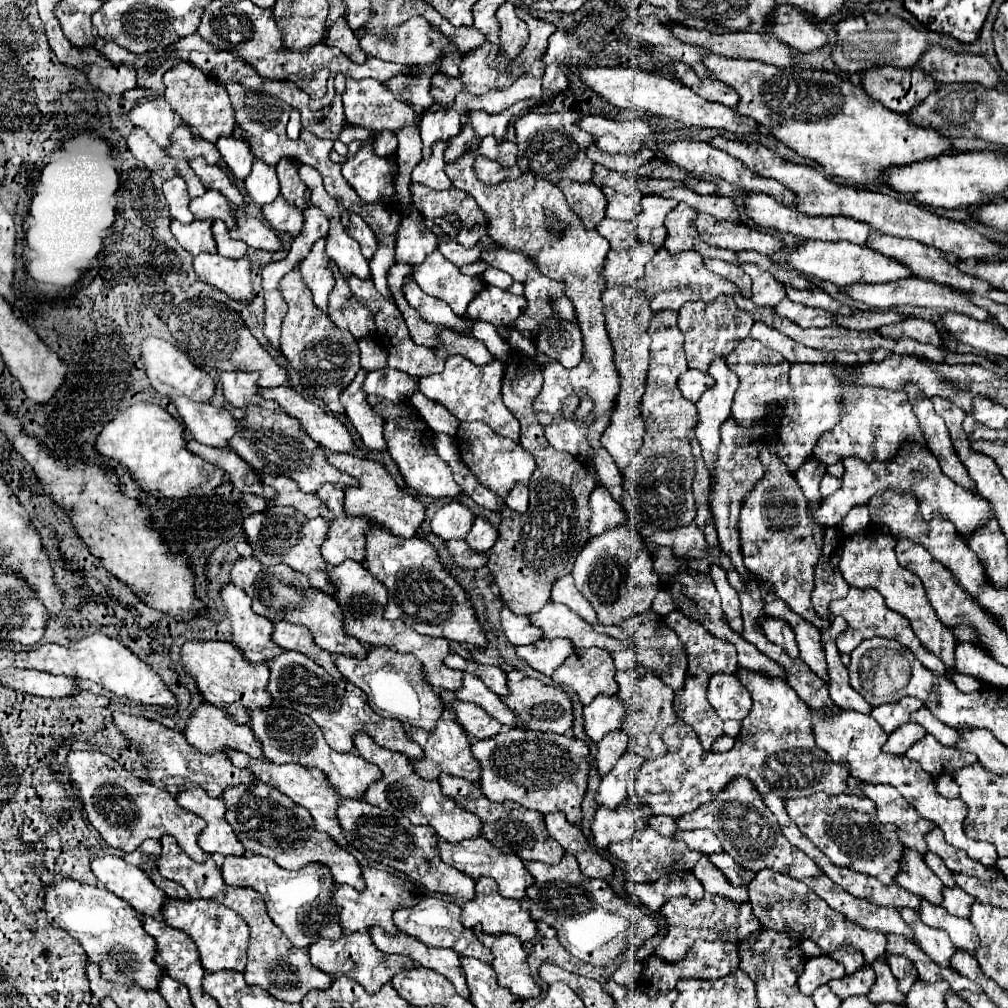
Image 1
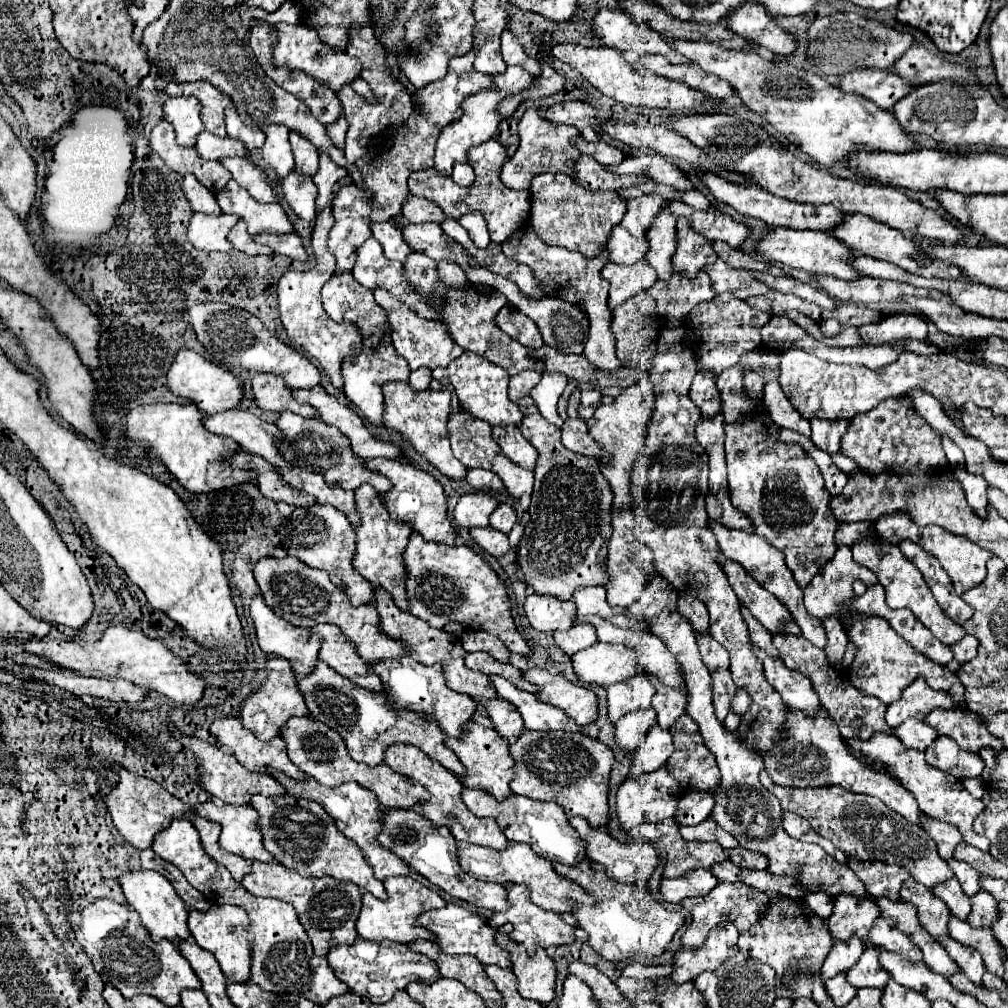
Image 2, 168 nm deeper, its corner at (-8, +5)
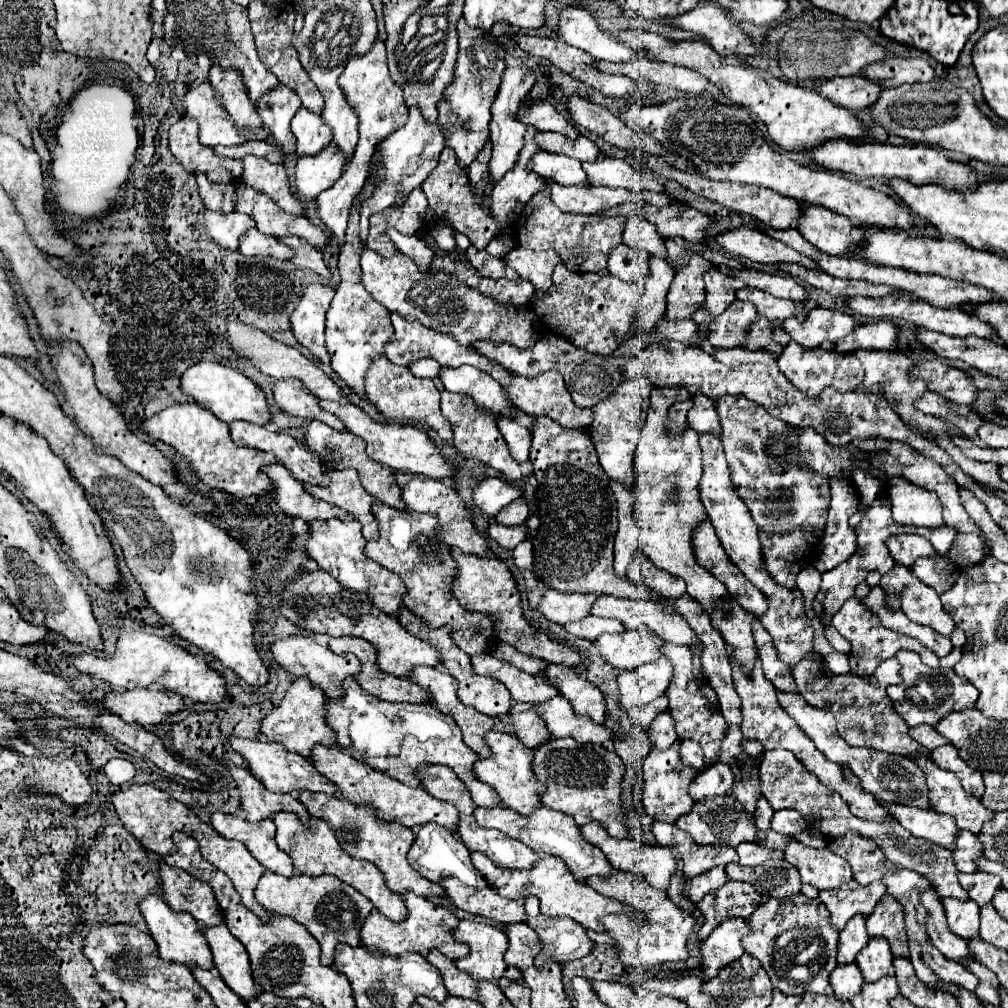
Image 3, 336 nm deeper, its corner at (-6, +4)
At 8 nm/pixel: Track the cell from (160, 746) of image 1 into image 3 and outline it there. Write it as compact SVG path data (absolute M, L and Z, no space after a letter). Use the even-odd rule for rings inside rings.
M226 762L226 768L230 770L232 778L236 780L242 796L242 810L246 812L248 822L260 822L266 818L274 818L278 812L292 812L298 816L302 824L308 824L310 814L302 806L300 800L290 798L290 794L274 794L268 792L260 780L252 778L250 770L238 768L232 762Z

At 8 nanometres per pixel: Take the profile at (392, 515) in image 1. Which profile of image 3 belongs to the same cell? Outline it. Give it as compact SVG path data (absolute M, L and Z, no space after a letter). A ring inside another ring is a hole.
M396 474L396 482L402 488L402 500L406 502L406 510L414 512L426 512L426 514L436 514L440 520L440 540L446 542L452 548L462 550L464 554L476 554L484 556L490 554L490 546L482 534L478 534L474 522L472 522L472 510L462 502L458 496L456 488L448 480L432 480L426 476L416 476L416 474ZM420 502L420 506L416 506Z

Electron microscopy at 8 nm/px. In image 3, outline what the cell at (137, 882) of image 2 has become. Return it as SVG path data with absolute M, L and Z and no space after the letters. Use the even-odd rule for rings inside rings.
M146 896L140 902L140 912L146 918L146 924L148 924L148 930L150 930L152 938L154 938L154 942L158 944L158 952L160 952L162 960L174 962L174 964L184 964L188 968L204 968L204 970L212 970L214 968L210 946L208 946L204 934L200 934L198 922L190 914L174 912L158 896Z

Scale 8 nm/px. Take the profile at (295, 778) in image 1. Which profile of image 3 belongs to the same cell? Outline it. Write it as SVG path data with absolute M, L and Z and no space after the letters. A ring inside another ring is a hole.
M302 792L300 794L300 802L308 808L310 816L320 818L324 822L328 822L328 826L332 828L332 832L336 834L340 846L352 856L352 858L362 858L368 860L372 864L376 864L386 878L386 886L396 892L396 894L406 894L406 892L414 892L418 896L446 896L444 888L426 880L424 876L420 876L410 864L408 864L408 850L412 846L412 842L416 840L416 834L402 826L400 822L390 822L384 824L380 820L376 820L376 814L370 806L356 806L348 800L342 798L334 798L328 794L320 794L320 792Z

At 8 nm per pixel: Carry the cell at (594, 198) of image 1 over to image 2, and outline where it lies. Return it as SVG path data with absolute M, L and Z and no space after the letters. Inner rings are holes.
M540 173L532 179L532 225L538 237L548 245L560 245L570 251L578 251L586 257L598 255L598 249L606 245L610 231L620 223L626 201L618 197L618 191L588 191L568 175Z

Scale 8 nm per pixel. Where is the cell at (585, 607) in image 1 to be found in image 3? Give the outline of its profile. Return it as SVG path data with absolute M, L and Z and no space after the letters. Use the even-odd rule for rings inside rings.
M600 596L594 606L592 606L592 614L596 616L606 616L606 618L616 618L620 620L626 628L638 628L640 624L648 626L652 632L656 632L662 640L666 642L676 642L682 646L696 646L698 650L702 650L702 642L696 638L694 630L688 626L688 622L674 612L664 610L664 606L660 606L660 602L650 602L650 600L622 600L622 598L614 598L614 596Z

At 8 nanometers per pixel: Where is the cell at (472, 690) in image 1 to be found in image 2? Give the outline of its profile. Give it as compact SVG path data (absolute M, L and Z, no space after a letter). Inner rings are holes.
M490 675L490 683L494 685L496 695L500 699L510 701L518 709L526 729L534 729L534 731L548 731L548 729L582 731L582 727L578 727L564 711L542 703L540 699L536 699L534 693L520 691L510 681L506 681L498 675Z

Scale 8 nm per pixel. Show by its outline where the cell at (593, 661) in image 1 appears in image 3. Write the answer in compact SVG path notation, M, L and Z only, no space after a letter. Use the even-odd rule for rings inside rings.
M640 626L640 630L624 630L620 634L602 634L596 640L600 656L618 670L634 670L646 662L658 660L662 644L664 640L656 638L646 626Z

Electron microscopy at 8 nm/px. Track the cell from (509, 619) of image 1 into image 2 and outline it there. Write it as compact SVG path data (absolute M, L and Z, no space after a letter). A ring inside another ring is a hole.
M528 593L524 601L524 613L536 631L566 631L572 627L576 617L576 605L572 601L558 601L548 595Z

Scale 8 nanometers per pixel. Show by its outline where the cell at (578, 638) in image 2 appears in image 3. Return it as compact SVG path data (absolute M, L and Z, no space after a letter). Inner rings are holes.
M586 616L580 622L570 622L566 624L566 630L574 636L586 638L586 640L596 640L604 632L622 632L624 626L620 620L612 618L602 618L602 616Z

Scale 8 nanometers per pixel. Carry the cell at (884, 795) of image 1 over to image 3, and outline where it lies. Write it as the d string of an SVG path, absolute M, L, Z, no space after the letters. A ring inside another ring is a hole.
M962 830L956 838L956 850L952 852L954 856L954 862L956 862L956 868L960 872L978 872L976 870L976 858L982 858L984 856L984 846L980 846L978 842L978 836L972 834L972 832L966 832Z

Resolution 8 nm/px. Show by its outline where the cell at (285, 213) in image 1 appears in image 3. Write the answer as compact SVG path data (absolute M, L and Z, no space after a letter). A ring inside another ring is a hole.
M328 144L320 154L302 156L296 164L296 190L302 198L314 200L322 190L332 186L342 176L344 154Z

